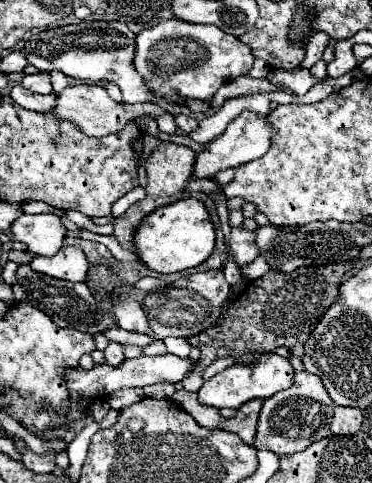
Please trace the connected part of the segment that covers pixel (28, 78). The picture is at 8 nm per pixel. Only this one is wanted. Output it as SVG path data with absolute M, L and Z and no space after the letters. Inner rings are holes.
M35 73L35 75L25 75L25 79L21 81L25 89L33 91L33 93L53 93L51 89L51 81L47 73Z

